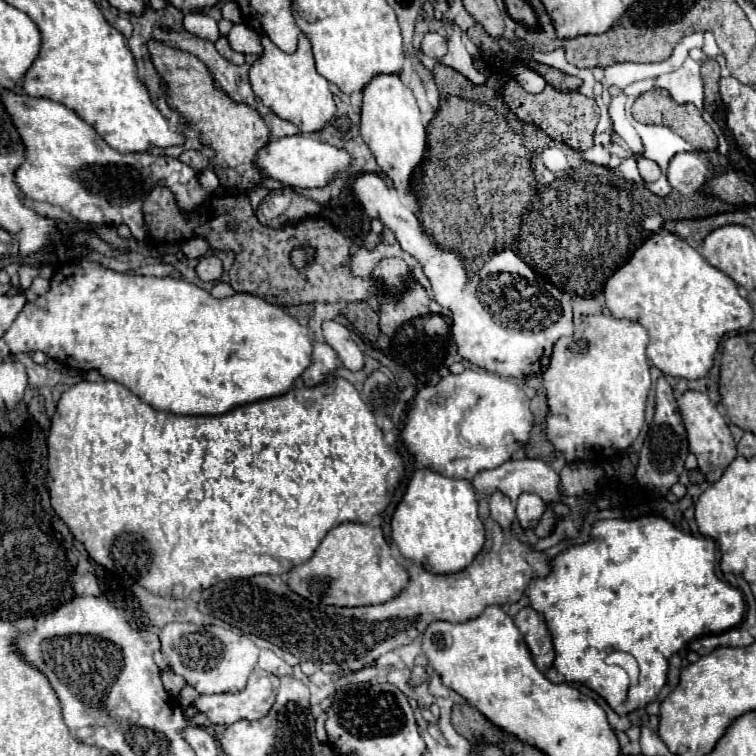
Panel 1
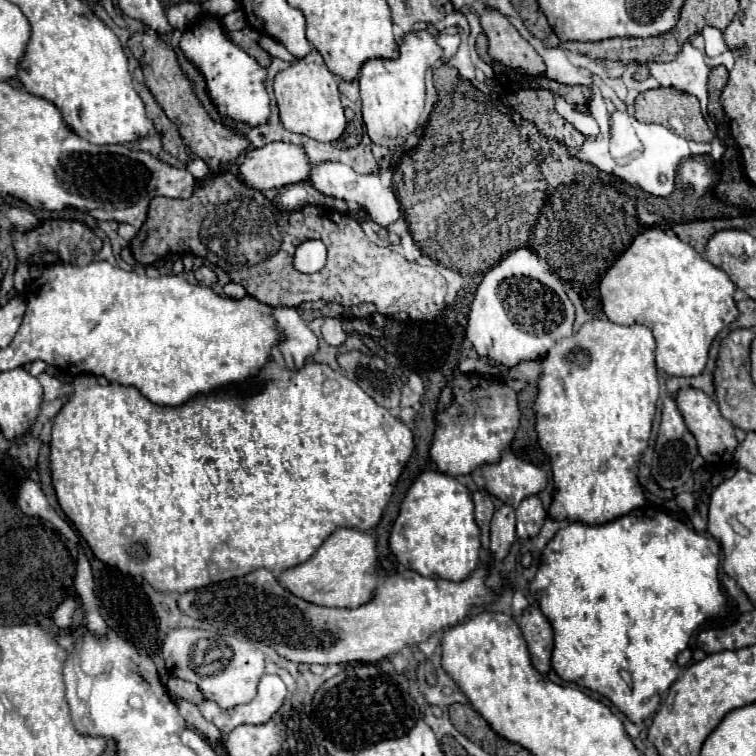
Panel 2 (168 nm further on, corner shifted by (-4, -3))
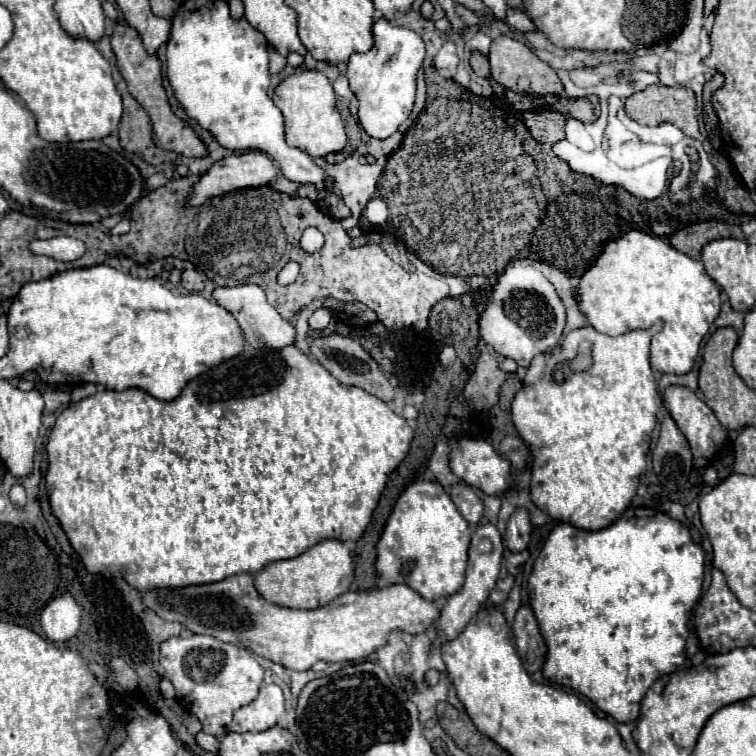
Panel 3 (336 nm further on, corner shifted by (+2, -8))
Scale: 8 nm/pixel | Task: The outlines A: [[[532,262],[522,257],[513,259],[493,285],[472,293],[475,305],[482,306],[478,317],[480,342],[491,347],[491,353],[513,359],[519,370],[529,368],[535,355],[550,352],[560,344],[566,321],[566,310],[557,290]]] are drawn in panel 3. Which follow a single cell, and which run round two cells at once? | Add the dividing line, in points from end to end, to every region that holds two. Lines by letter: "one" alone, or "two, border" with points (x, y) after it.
A: one

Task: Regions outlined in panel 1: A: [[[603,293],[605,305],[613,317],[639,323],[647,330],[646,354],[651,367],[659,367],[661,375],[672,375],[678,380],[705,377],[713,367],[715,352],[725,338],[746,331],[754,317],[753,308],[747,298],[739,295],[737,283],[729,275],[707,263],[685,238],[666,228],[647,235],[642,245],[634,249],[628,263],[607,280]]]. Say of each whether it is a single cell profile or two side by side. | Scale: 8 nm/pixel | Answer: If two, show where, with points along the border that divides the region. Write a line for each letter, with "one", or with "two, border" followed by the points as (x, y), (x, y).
A: one

